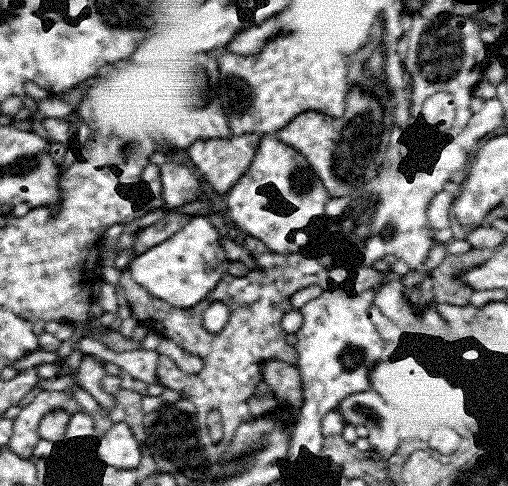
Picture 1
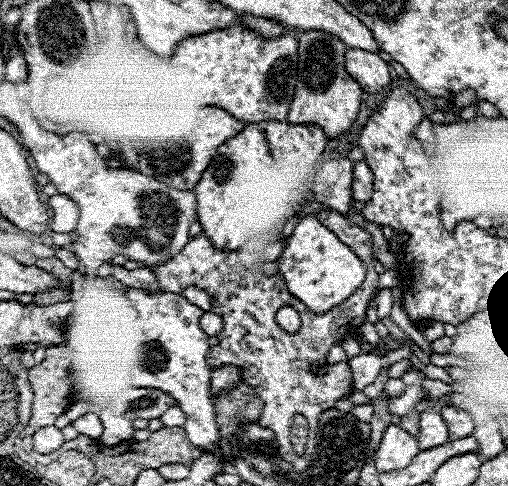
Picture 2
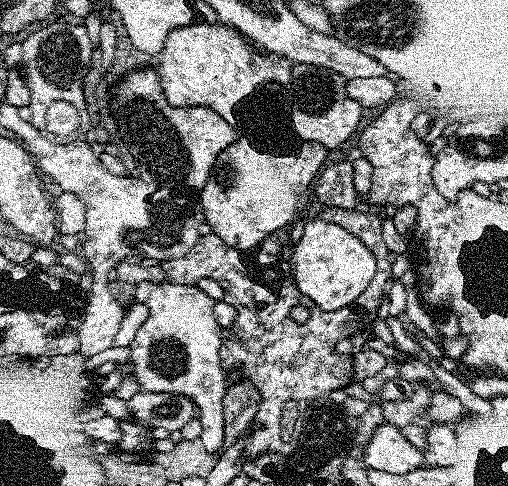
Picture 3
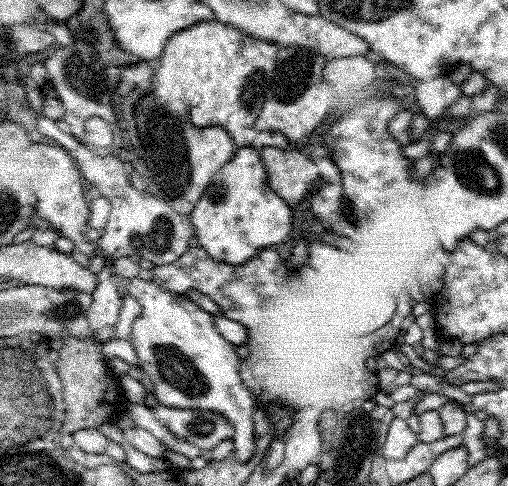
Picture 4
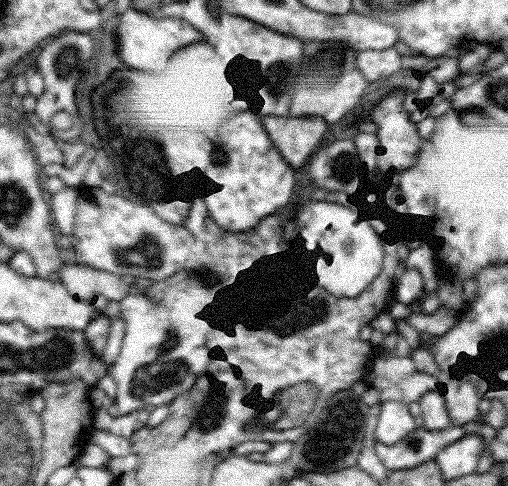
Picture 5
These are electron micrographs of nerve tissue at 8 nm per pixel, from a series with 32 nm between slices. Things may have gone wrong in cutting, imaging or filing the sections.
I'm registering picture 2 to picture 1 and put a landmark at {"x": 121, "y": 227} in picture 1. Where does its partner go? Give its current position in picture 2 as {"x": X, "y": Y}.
{"x": 382, "y": 231}

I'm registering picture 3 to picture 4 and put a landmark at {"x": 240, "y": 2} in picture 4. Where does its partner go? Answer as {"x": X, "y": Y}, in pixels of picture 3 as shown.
{"x": 244, "y": 8}

